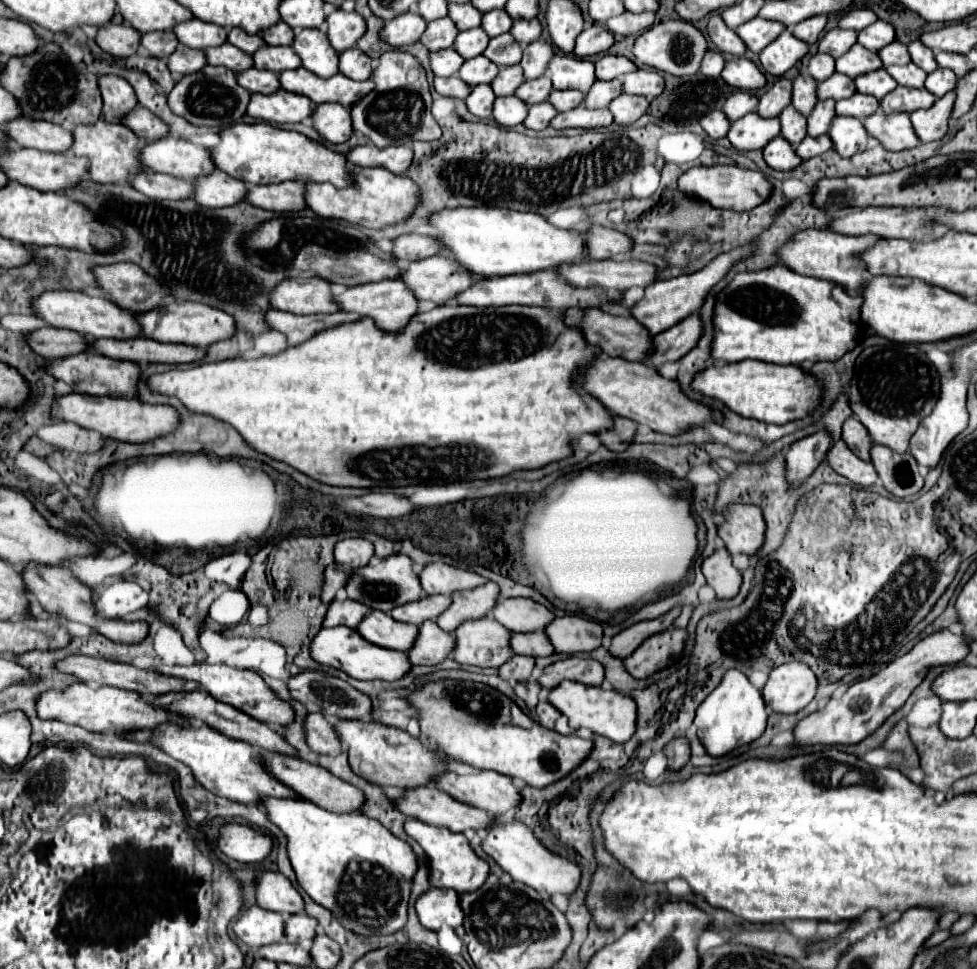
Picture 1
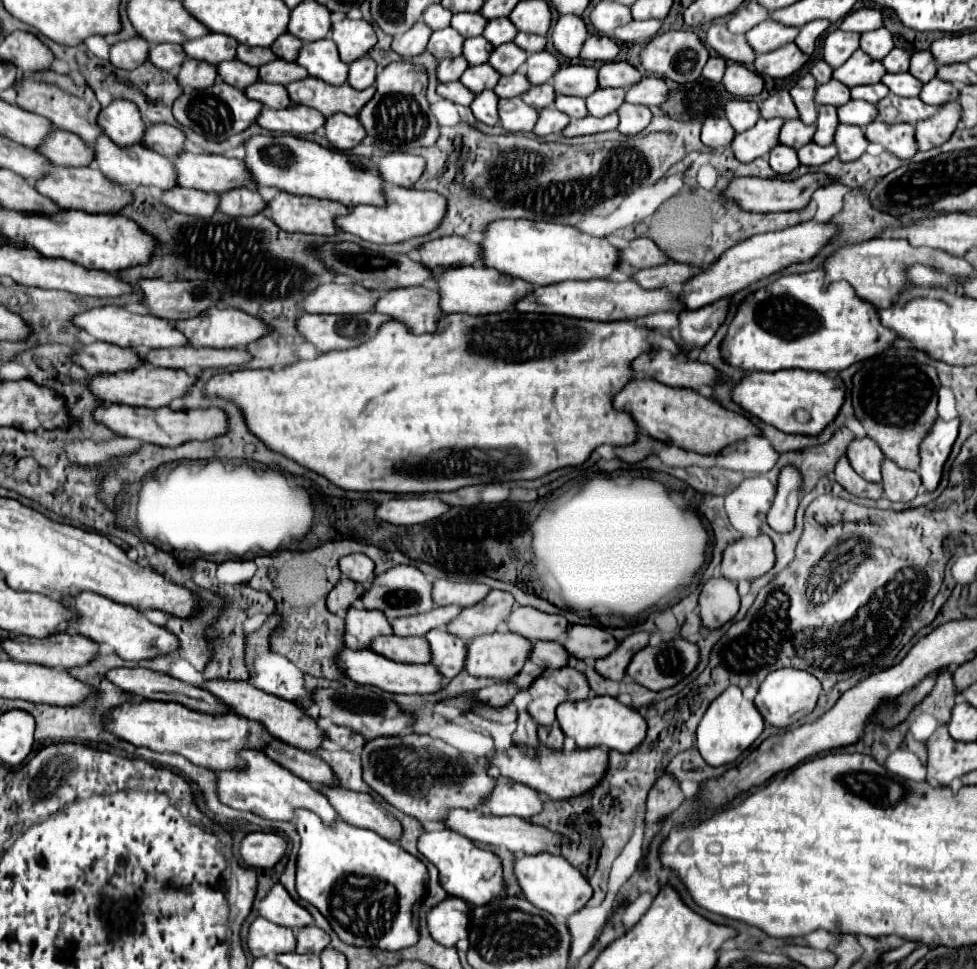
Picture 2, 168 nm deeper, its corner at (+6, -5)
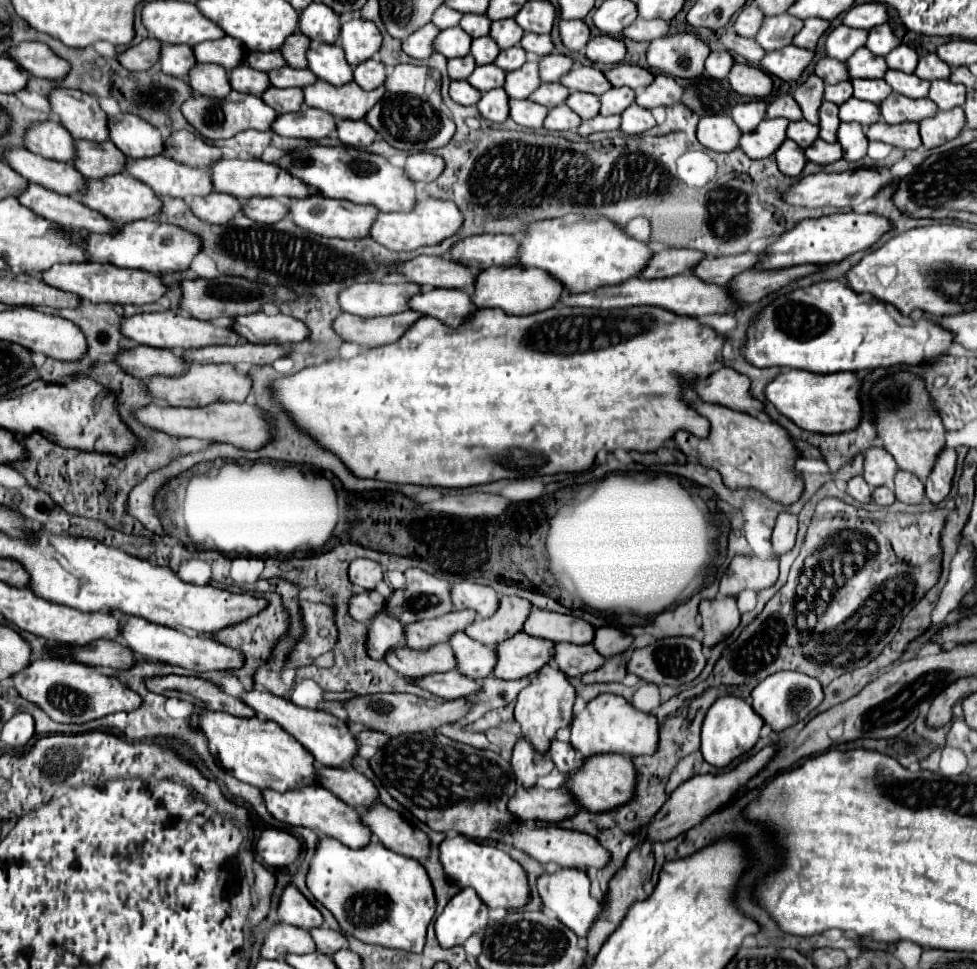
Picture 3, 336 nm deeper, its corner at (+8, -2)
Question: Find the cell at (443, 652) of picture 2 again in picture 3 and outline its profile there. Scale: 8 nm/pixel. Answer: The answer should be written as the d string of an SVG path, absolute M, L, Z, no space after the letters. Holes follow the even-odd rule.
M456 632L450 638L450 646L458 660L458 670L462 670L462 674L466 674L474 680L484 680L484 678L492 676L494 664L498 660L494 648L488 648L488 646L472 640L464 632Z

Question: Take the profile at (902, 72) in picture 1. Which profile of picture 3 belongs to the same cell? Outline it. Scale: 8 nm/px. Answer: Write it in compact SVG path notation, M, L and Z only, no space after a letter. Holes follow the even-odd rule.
M888 70L884 80L892 86L894 92L908 98L926 98L930 90L930 82L918 78L916 74L904 74L900 70Z

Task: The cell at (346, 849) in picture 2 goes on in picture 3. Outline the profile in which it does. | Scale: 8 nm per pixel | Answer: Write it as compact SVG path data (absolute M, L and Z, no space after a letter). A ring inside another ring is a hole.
M324 836L318 842L318 850L310 864L306 880L314 898L334 914L346 936L354 936L366 944L400 948L406 952L422 952L426 944L426 928L436 912L436 900L430 878L426 876L426 870L420 862L394 854L392 850L384 848L378 840L370 842L366 848L350 850L342 842Z

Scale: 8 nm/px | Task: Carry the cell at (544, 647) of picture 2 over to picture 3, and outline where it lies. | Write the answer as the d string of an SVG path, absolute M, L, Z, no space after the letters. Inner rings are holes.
M562 642L554 648L554 662L566 676L582 676L600 668L606 662L606 658L600 656L592 644L576 646Z

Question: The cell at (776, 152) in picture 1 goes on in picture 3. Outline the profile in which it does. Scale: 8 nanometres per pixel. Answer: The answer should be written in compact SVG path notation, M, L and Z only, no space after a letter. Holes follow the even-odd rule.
M784 140L774 156L778 160L778 168L786 176L800 176L800 172L804 170L806 156L804 150L798 144L794 144L794 140Z

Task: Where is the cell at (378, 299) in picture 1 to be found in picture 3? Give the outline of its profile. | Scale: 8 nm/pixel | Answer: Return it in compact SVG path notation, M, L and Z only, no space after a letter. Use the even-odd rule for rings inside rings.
M430 288L410 300L410 308L418 310L426 316L442 320L446 326L458 328L476 306L472 304L472 294L468 290L444 290L444 288Z

